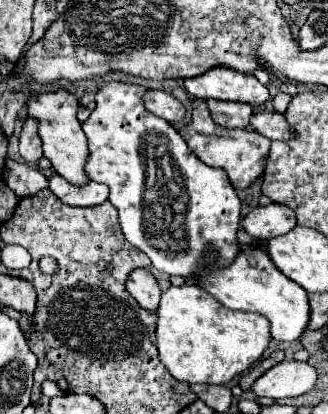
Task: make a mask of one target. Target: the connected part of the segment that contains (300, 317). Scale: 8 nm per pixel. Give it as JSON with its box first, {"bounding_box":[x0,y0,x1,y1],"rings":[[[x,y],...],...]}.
{"bounding_box":[194,243,308,341],"rings":[[[258,243],[242,245],[234,263],[228,267],[216,265],[214,251],[204,253],[200,273],[194,277],[194,281],[228,309],[256,311],[264,315],[270,321],[270,331],[276,341],[294,341],[308,325],[308,293],[298,283],[292,283],[292,279],[288,279],[278,267],[274,267],[268,251]]]}

